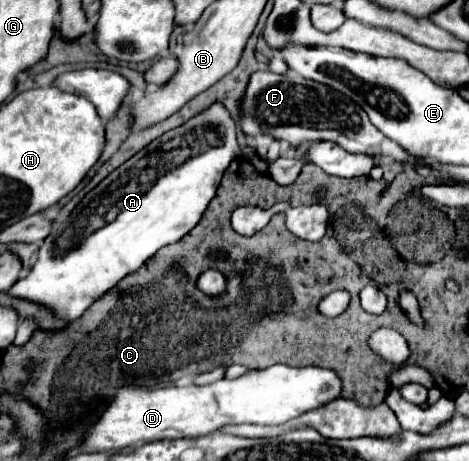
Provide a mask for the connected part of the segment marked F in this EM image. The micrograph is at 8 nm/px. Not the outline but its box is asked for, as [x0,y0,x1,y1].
[242,71,420,169]

